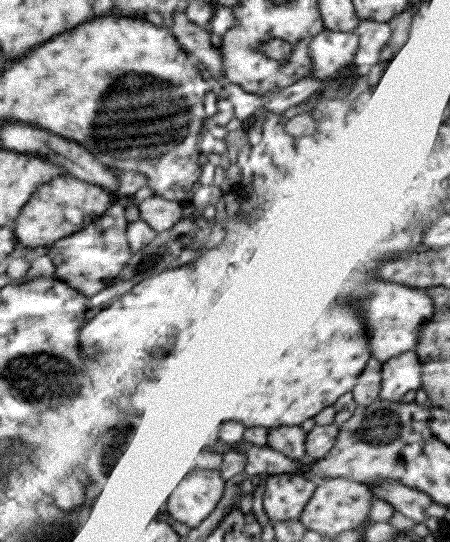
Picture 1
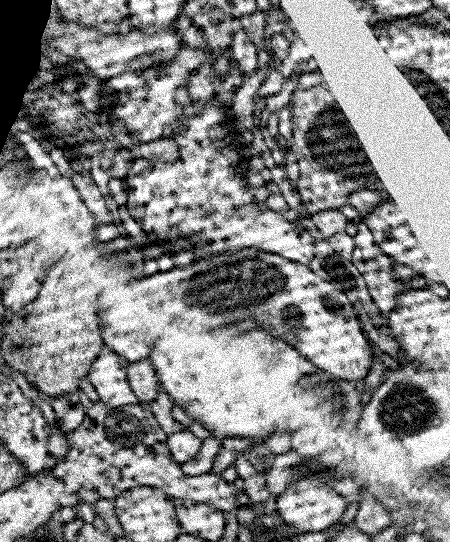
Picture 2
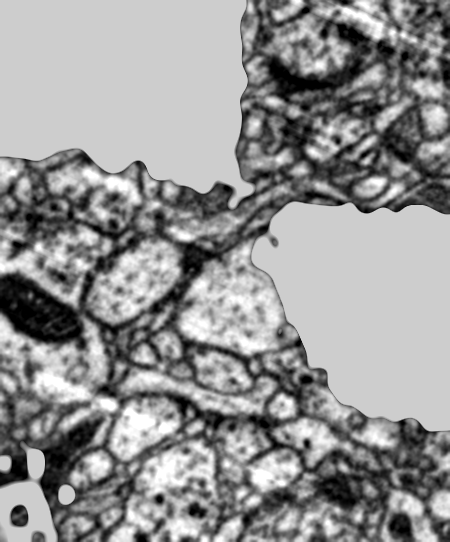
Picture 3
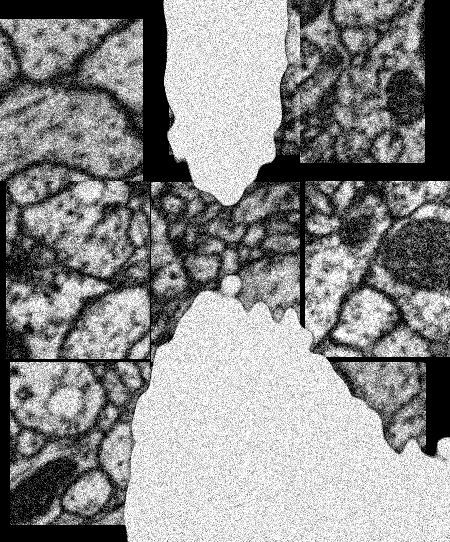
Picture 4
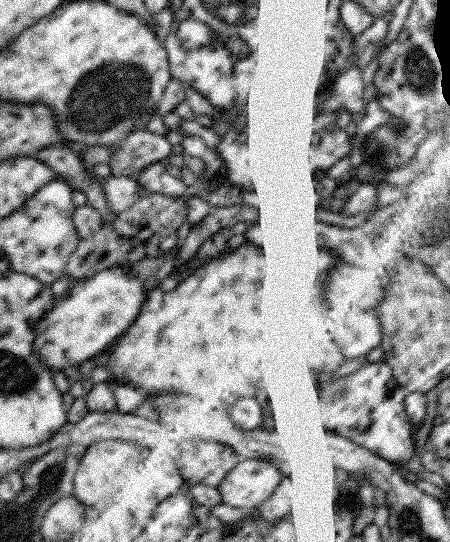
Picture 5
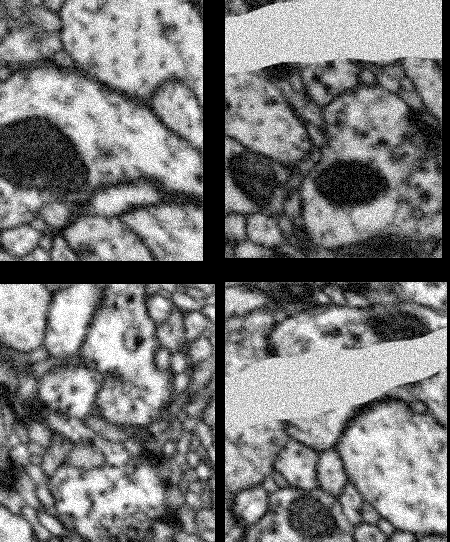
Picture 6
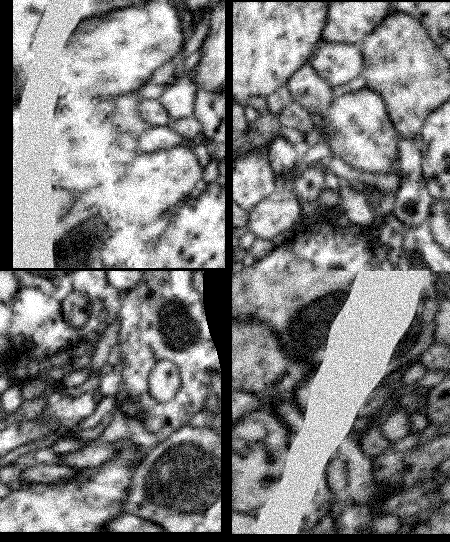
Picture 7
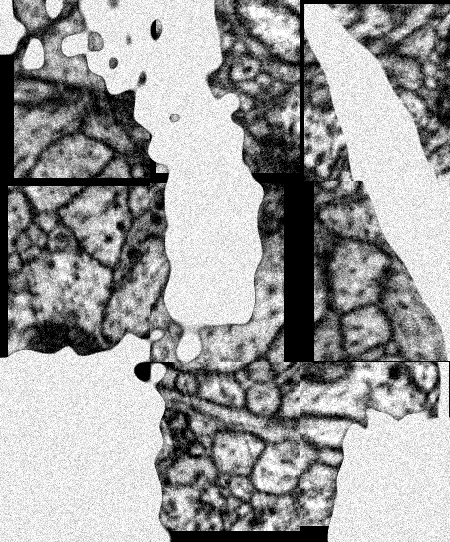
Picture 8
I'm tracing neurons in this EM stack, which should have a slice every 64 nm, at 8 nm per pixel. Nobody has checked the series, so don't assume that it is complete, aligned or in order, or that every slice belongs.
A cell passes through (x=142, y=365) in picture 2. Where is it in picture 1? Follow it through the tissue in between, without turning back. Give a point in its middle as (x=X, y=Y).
(x=367, y=391)

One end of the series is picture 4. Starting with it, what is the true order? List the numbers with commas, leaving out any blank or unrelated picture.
4, 7, 3, 5, 8, 1, 6, 2

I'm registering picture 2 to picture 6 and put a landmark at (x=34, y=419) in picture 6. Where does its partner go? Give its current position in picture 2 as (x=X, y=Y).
(x=113, y=108)

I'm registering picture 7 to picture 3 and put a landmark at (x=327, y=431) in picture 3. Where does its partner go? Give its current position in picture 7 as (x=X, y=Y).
(x=321, y=168)

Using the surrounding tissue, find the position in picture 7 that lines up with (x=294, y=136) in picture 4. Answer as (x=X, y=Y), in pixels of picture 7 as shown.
(x=34, y=397)

